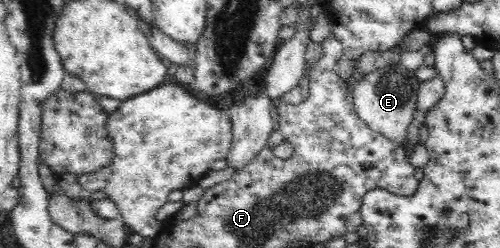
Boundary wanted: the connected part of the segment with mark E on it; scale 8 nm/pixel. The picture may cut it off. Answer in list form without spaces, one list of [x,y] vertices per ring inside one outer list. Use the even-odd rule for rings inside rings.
[[[402,64],[387,66],[365,74],[352,90],[354,108],[358,116],[373,132],[382,134],[391,142],[404,145],[407,141],[407,129],[412,122],[416,110],[419,83],[414,72],[407,70]]]

